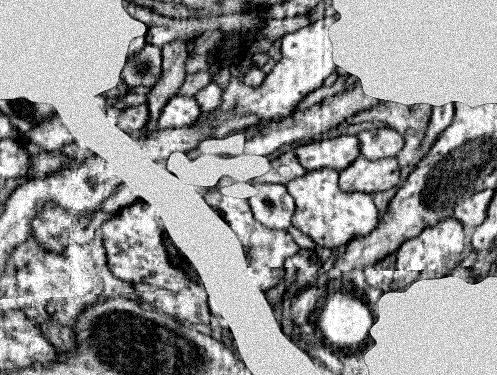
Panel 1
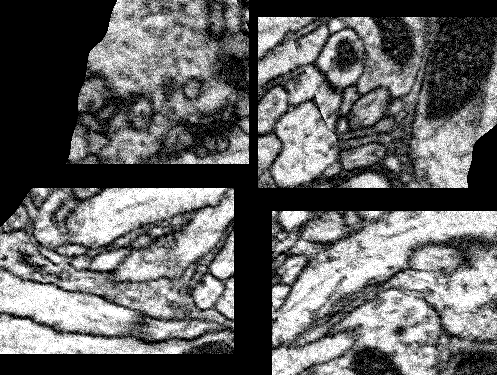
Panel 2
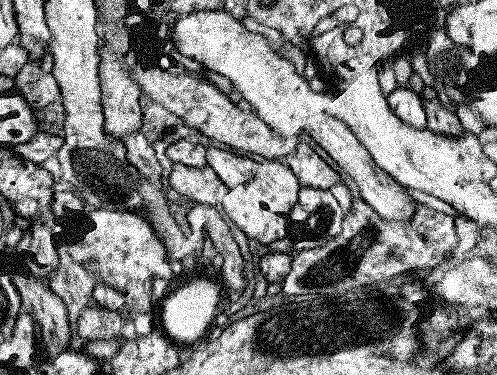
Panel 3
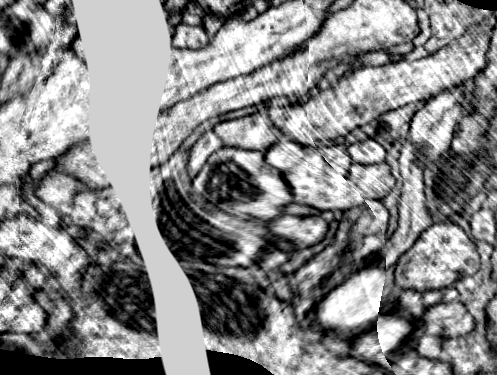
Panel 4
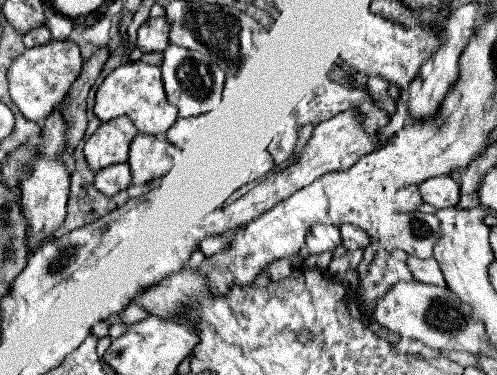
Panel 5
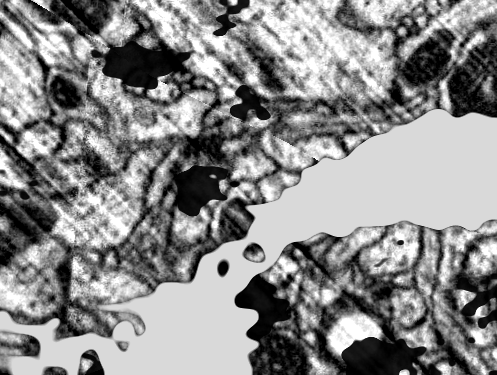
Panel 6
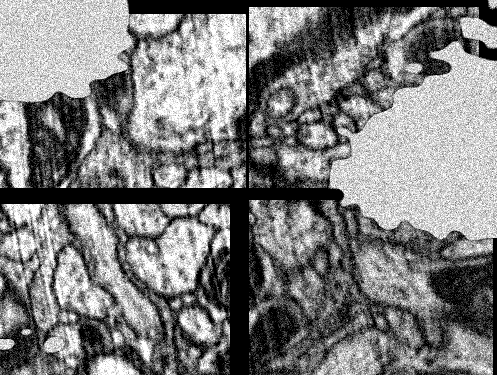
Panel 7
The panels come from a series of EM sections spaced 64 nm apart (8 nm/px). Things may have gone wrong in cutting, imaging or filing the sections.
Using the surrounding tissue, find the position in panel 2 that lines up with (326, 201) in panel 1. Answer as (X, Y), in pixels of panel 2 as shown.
(299, 139)

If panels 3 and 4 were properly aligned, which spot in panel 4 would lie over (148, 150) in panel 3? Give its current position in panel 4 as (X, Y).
(409, 151)

